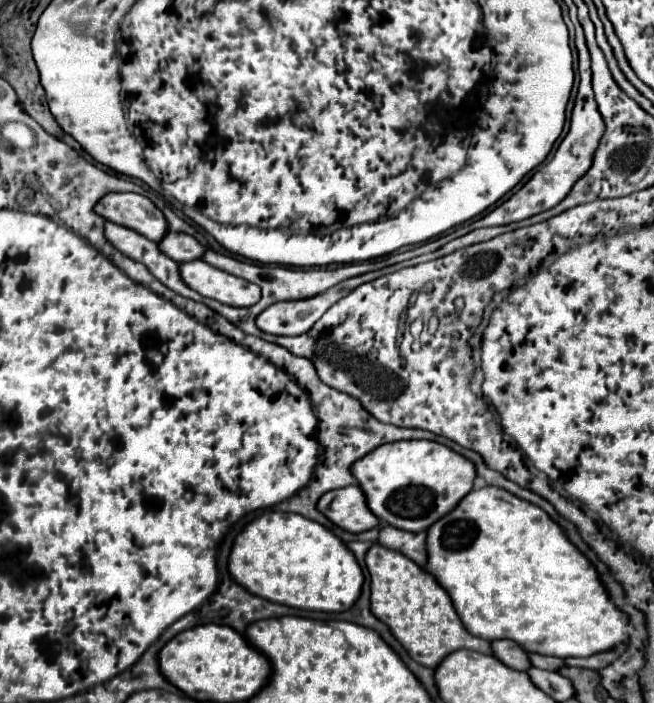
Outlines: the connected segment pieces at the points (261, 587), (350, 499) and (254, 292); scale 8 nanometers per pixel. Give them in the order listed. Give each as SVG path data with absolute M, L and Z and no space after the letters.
M265 511L237 535L229 555L229 573L257 597L325 613L341 613L353 607L365 581L355 555L331 529L303 515L277 511Z
M349 485L347 489L325 493L319 499L319 511L337 527L351 533L363 533L379 525L379 519L367 507L365 493L359 485Z
M205 261L181 263L181 277L203 297L221 301L231 307L251 307L261 299L261 287L217 269Z

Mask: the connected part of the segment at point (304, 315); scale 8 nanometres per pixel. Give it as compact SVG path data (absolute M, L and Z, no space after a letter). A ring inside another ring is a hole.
M367 273L349 281L343 281L329 291L315 295L311 299L303 301L281 301L271 307L267 307L261 315L257 315L255 323L261 331L271 335L303 335L307 333L315 321L339 299L343 299L347 293L351 293L361 283L377 279L379 273Z

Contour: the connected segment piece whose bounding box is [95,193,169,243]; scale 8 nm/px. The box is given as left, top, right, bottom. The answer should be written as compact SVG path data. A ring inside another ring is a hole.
M109 193L97 203L95 211L107 221L131 227L155 243L161 243L169 233L169 225L161 209L139 193Z

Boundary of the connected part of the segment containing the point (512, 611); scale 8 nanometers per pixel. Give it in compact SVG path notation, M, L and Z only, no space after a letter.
M483 487L483 489L473 489L451 513L447 513L445 517L441 517L431 529L427 529L427 555L429 561L425 565L425 571L429 571L431 575L435 575L435 579L441 583L441 587L449 593L449 597L453 599L455 611L461 617L461 621L465 623L465 627L487 641L495 641L495 639L511 639L515 643L519 643L523 649L527 649L529 653L539 653L539 655L551 655L551 657L591 657L595 653L603 653L609 651L613 647L617 647L620 643L627 643L629 635L631 635L631 623L629 623L629 615L625 615L623 611L619 611L611 599L611 595L607 593L605 585L599 579L597 569L591 565L591 561L565 537L565 531L551 521L551 517L537 505L523 501L515 495L511 495L505 489L499 487Z

